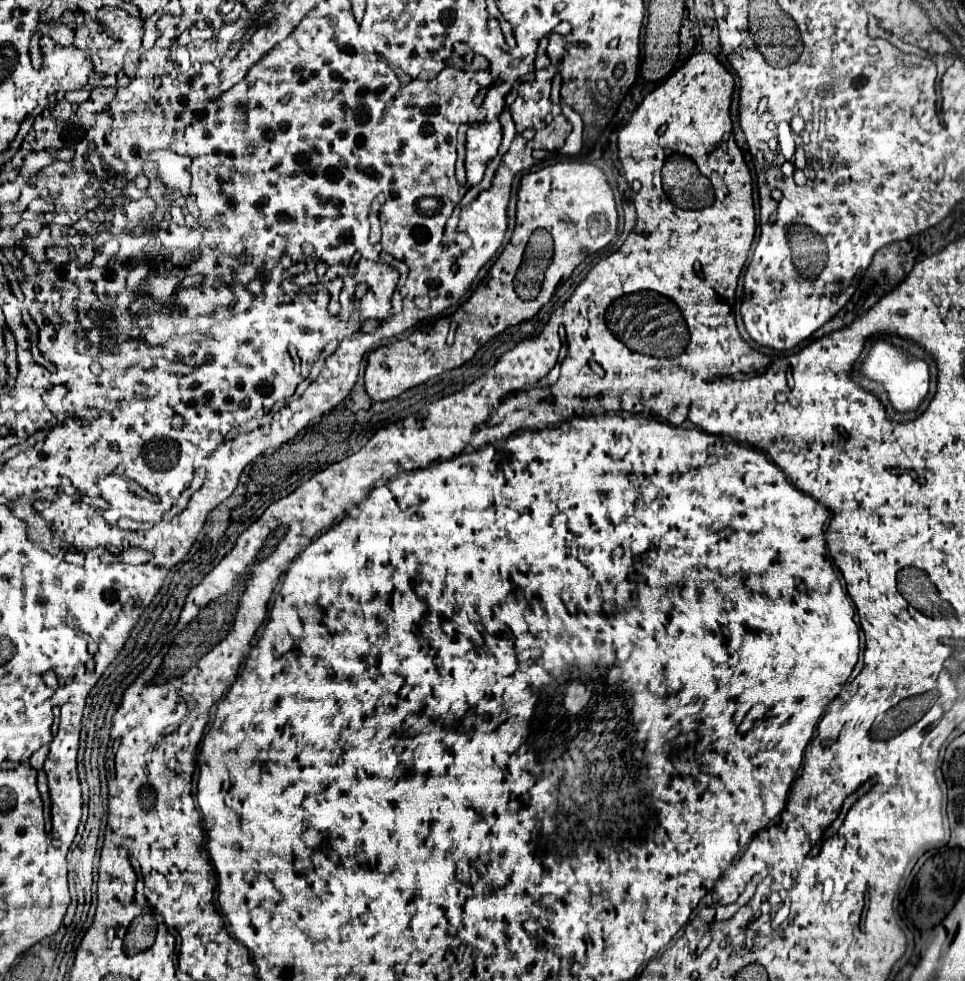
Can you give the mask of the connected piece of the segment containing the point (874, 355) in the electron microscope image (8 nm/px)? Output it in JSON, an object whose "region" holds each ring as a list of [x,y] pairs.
{"region":[[[875,342],[869,350],[867,360],[861,366],[861,374],[873,382],[879,382],[887,388],[889,392],[889,400],[893,402],[905,402],[907,412],[917,410],[917,406],[921,404],[921,400],[927,396],[927,388],[929,388],[929,368],[925,362],[915,362],[909,354],[897,350],[895,346],[887,344],[887,342]]]}

